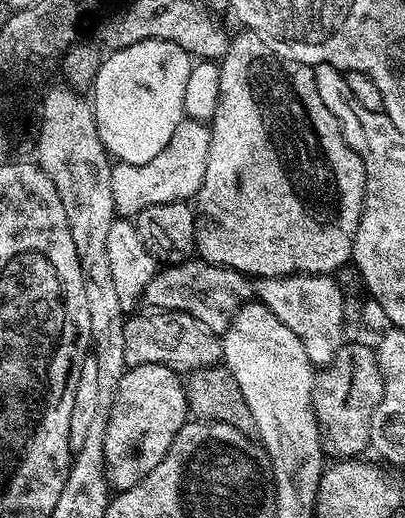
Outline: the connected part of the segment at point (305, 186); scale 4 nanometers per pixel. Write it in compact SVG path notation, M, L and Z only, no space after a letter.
M245 28L239 29L239 34L236 33L231 37L230 46L226 49L226 55L220 60L219 65L219 100L216 104L214 117L209 123L210 127L210 147L208 148L208 168L204 168L204 180L202 187L199 188L196 195L196 210L201 217L197 219L198 223L198 241L196 243L196 254L201 261L211 262L213 266L229 266L231 270L240 272L249 276L251 279L259 278L283 278L289 274L325 274L333 275L333 270L341 268L345 262L351 261L354 253L354 237L356 236L356 228L360 224L360 216L362 215L362 205L364 204L364 196L366 195L366 173L364 172L364 164L360 160L360 156L346 142L345 136L342 134L340 124L336 120L336 116L332 116L332 112L328 112L324 100L320 100L320 92L316 92L316 76L311 67L305 66L303 62L293 62L287 58L281 58L279 54L274 53L274 49L267 44L256 32Z

